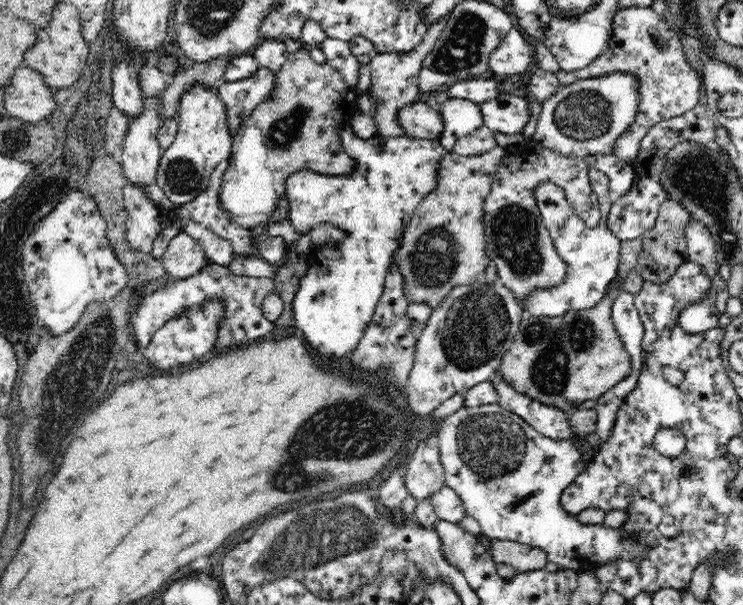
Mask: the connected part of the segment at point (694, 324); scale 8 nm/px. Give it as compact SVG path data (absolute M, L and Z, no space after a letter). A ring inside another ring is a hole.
M712 286L702 300L686 306L678 315L678 325L688 334L700 334L719 327L720 310L716 307L718 288Z

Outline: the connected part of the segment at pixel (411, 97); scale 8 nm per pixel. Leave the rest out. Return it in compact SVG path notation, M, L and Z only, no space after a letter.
M448 16L432 24L426 31L423 41L417 46L416 50L404 53L378 53L377 56L369 63L371 70L371 85L367 94L375 102L377 107L373 110L373 117L377 123L378 135L383 137L394 137L397 135L406 135L403 128L397 123L396 113L403 106L416 102L418 98L418 80L422 63L426 56L432 52L435 42L438 40Z

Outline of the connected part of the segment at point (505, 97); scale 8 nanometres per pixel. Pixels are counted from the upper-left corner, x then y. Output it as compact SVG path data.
M504 93L479 104L483 124L493 133L502 132L507 135L523 132L530 109L532 107L529 104L526 106L524 98Z

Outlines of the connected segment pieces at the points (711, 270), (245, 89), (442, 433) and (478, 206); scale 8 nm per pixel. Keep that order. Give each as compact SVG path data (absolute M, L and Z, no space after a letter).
M692 218L684 228L684 236L687 243L686 260L704 268L704 272L711 276L710 281L716 280L713 277L720 265L716 260L717 249L711 232Z
M261 66L254 76L236 82L226 81L215 89L226 105L226 117L232 136L237 133L242 118L271 93L277 77L277 73Z
M498 403L486 404L475 407L462 407L455 410L452 414L446 418L442 418L441 427L437 432L438 447L439 447L439 462L443 466L443 474L445 477L445 485L449 486L455 493L458 494L459 500L463 502L463 508L467 510L467 514L473 516L482 531L480 535L484 539L498 539L498 540L511 540L519 542L519 544L530 545L534 548L542 549L547 554L547 560L554 562L560 569L570 569L577 572L582 570L591 570L596 565L605 565L612 561L619 561L620 557L630 557L630 559L639 559L641 557L641 550L637 548L635 542L627 542L621 532L614 531L612 528L606 528L601 525L583 525L578 522L577 517L571 515L560 505L560 498L562 492L567 486L572 484L572 481L576 480L577 476L585 471L587 464L592 460L586 461L582 458L581 452L579 451L579 444L577 444L577 438L568 438L568 440L554 440L542 436L537 430L534 430L522 417L502 408Z
M496 145L484 154L459 155L447 153L441 166L445 169L438 178L438 186L426 194L418 204L412 218L406 224L401 246L394 254L399 271L404 280L404 293L409 304L428 304L438 308L438 304L455 286L482 281L490 258L486 255L486 236L483 228L483 202L491 191L497 166L507 150Z

